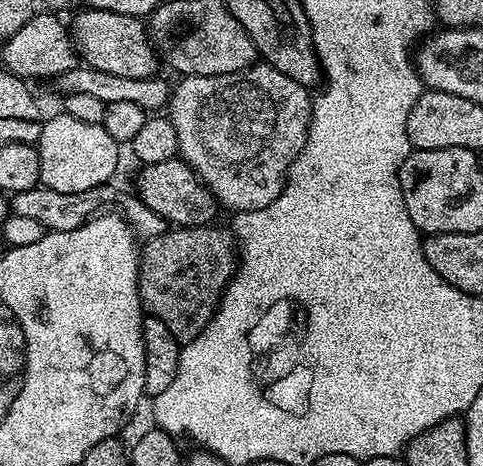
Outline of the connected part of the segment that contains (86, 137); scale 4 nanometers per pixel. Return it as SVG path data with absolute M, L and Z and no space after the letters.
M58 112L55 118L47 117L36 143L40 156L41 185L56 192L88 192L88 188L105 186L111 181L118 166L119 143L108 136L103 126L84 124L72 120L65 112Z

